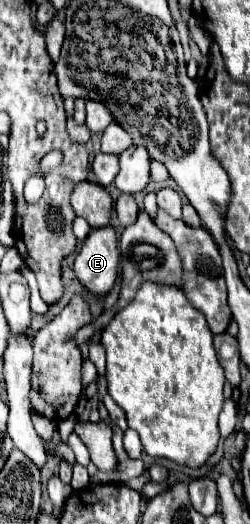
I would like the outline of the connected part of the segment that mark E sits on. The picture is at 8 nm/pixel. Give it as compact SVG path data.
M111 226L91 230L77 250L75 276L95 298L105 298L119 274L119 248Z

